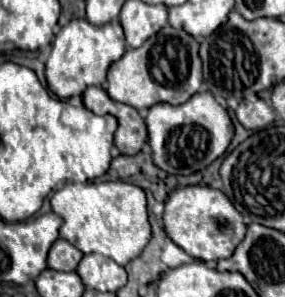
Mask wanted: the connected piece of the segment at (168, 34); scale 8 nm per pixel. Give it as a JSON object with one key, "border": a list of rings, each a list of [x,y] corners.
{"border":[[[171,24],[163,26],[155,36],[145,40],[139,48],[129,48],[121,60],[109,68],[107,76],[107,94],[123,104],[129,104],[137,110],[151,108],[159,102],[183,104],[193,94],[199,92],[203,82],[201,76],[201,58],[199,42],[189,36],[185,30],[177,30]]]}

